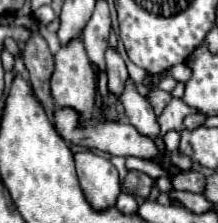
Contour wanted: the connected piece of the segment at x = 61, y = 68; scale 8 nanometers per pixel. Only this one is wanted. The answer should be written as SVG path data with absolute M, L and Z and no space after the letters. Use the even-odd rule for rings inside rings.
M73 40L55 54L51 94L57 108L71 106L71 110L79 110L83 118L95 118L97 74L81 40Z

